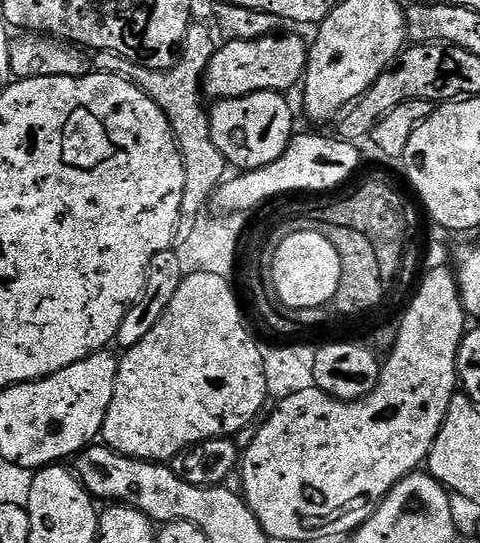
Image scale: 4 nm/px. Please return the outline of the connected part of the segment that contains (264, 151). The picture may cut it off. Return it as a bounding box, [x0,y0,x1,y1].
[210,90,296,171]

